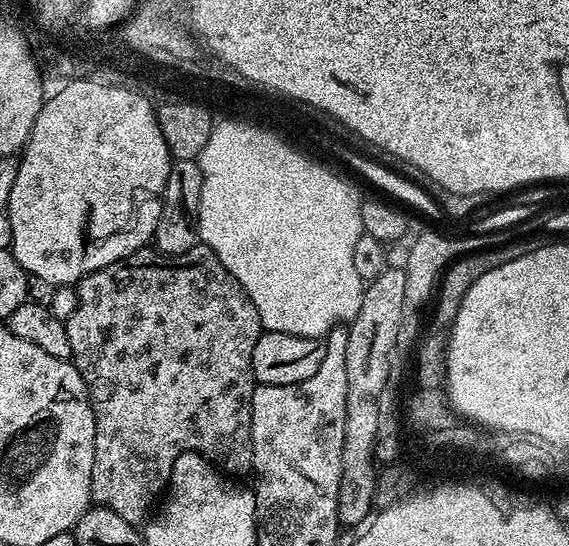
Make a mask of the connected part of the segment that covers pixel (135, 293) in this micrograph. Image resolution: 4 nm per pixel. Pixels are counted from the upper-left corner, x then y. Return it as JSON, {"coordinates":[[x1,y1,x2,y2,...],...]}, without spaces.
{"coordinates":[[207,247,193,248,179,259,168,263,172,265,132,264,121,263,102,267,83,277,78,283,76,310,67,317,64,326,66,327,66,335,70,339,70,351,72,352,70,360,86,383,88,401,92,405,92,414,96,424,92,501,99,508,114,511,114,515,122,515,122,519,126,519,126,523,140,527,149,520,154,506,161,500,178,455,199,453,200,456,211,461,217,469,228,475,252,473,250,419,252,418,252,396,258,384,255,375,252,374,252,352,254,351,254,343,258,343,260,338,262,326,254,303,244,292,242,286,228,274,228,268]]}

